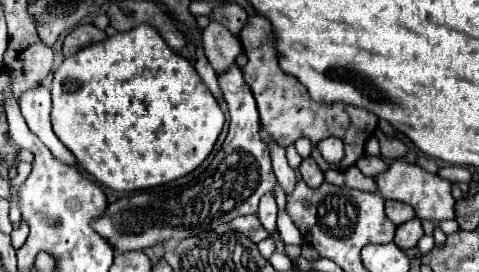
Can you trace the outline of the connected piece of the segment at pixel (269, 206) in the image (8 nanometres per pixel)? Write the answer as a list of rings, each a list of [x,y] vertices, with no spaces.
[[[274,192],[264,194],[264,198],[260,200],[260,208],[258,208],[258,218],[264,224],[264,228],[270,232],[270,236],[274,236],[276,230],[276,200],[274,200]]]

